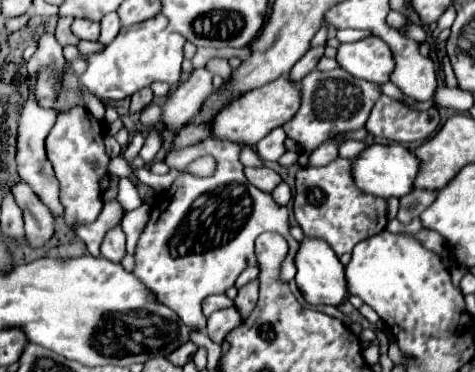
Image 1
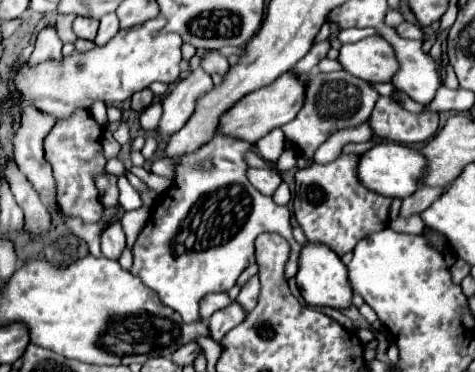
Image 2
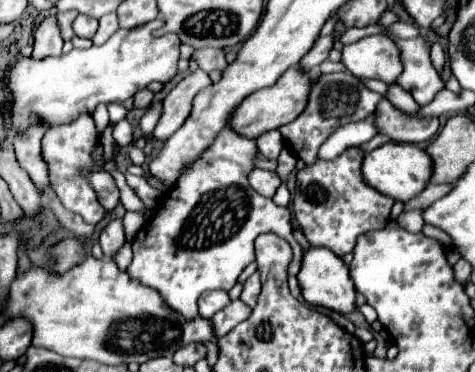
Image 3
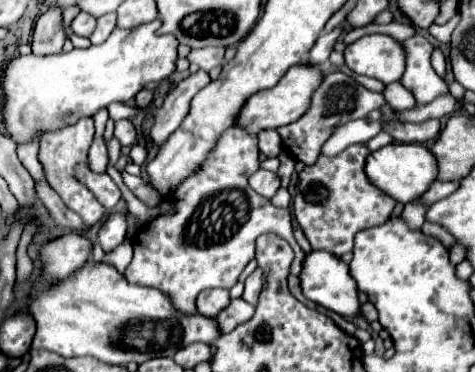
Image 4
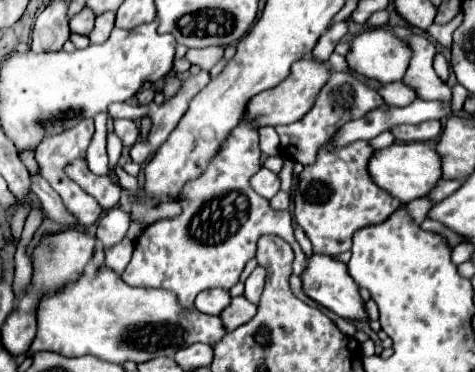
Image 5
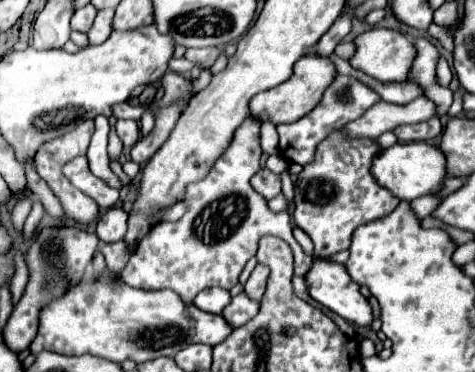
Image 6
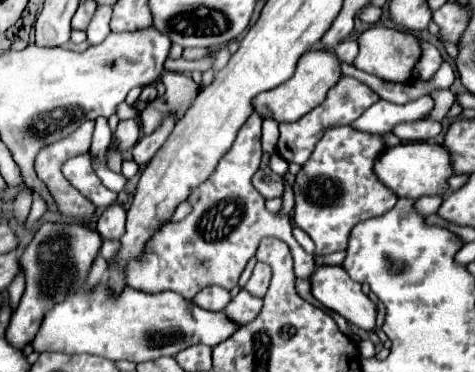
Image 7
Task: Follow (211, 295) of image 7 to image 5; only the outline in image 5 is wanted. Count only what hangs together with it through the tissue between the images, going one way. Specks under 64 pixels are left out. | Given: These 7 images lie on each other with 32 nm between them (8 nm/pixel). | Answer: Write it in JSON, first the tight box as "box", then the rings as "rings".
{"box":[194,288,230,316],"rings":[[[212,288],[212,290],[204,290],[196,296],[194,306],[204,312],[204,314],[212,314],[218,316],[226,306],[230,304],[230,294],[224,288]]]}

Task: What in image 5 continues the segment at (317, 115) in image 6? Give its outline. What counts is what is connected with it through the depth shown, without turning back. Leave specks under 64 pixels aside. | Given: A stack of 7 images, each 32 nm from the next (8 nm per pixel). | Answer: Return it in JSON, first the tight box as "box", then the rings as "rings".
{"box":[276,72,384,166],"rings":[[[332,72],[328,84],[322,88],[312,110],[304,118],[300,118],[298,122],[276,128],[276,132],[280,136],[280,152],[286,158],[300,162],[304,166],[312,164],[316,160],[316,152],[318,152],[320,144],[324,144],[336,132],[336,128],[342,128],[350,120],[362,118],[366,112],[370,112],[372,108],[376,108],[380,104],[384,104],[384,100],[376,90],[362,84],[358,78],[354,78],[350,74]]]}

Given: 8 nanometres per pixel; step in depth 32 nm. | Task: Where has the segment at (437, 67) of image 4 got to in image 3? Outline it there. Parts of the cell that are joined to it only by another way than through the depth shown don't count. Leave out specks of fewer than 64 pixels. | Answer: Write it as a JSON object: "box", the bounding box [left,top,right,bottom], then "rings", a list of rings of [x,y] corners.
{"box":[430,43,445,73],"rings":[[[435,43],[430,49],[430,57],[436,70],[441,73],[445,64],[445,53],[440,43]]]}

